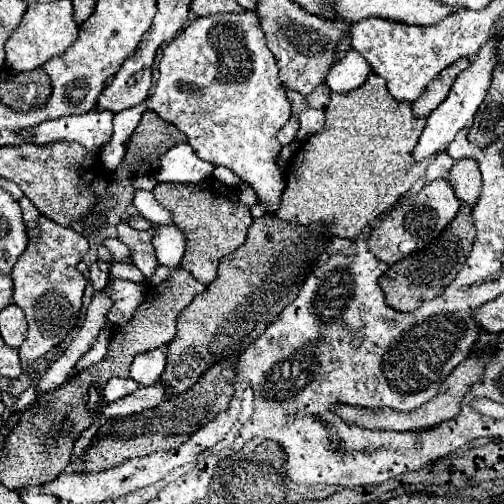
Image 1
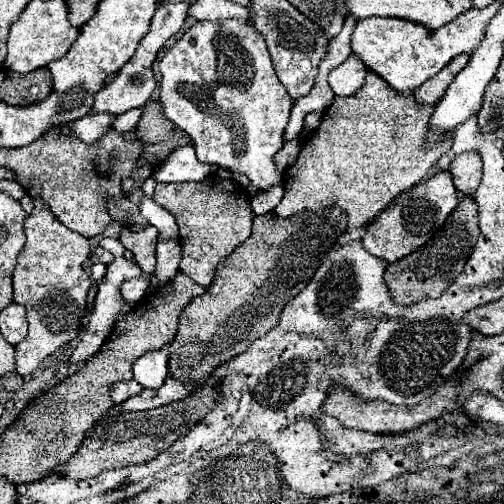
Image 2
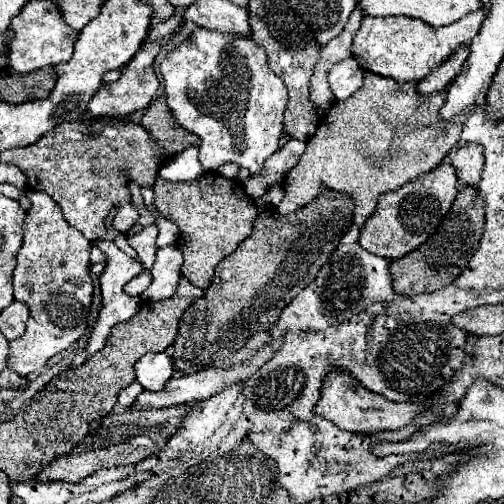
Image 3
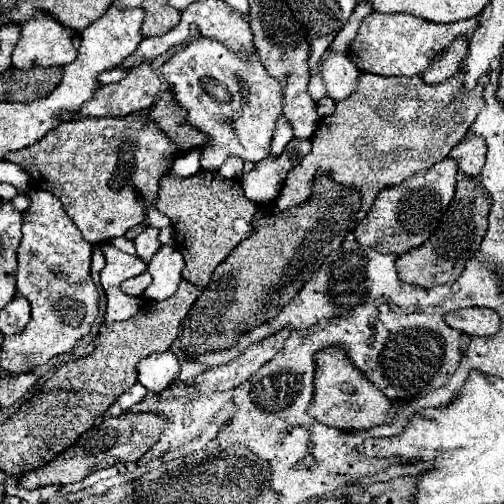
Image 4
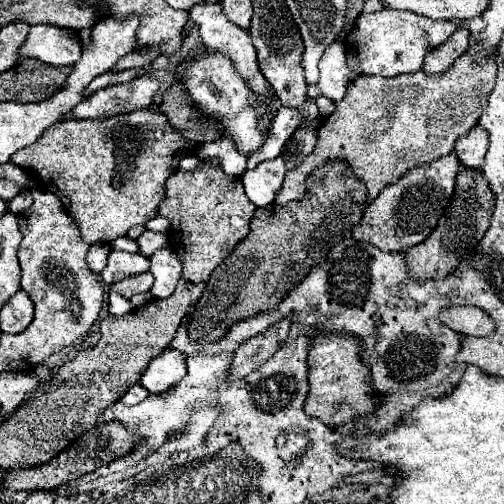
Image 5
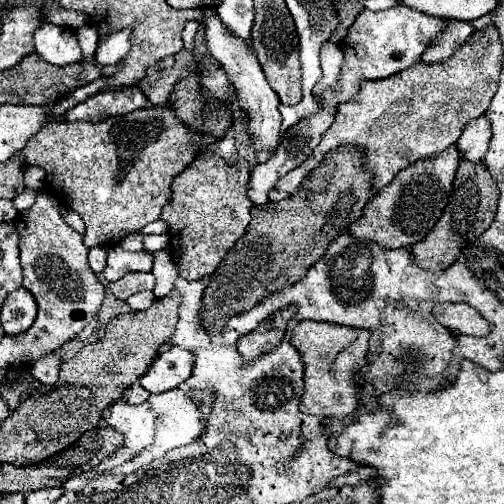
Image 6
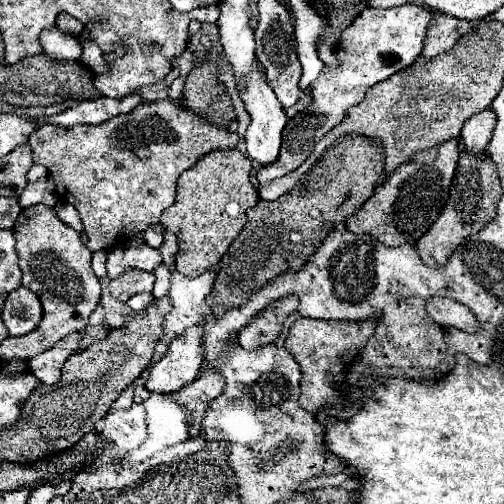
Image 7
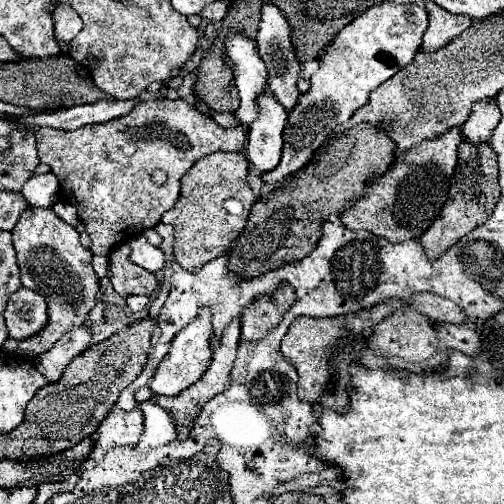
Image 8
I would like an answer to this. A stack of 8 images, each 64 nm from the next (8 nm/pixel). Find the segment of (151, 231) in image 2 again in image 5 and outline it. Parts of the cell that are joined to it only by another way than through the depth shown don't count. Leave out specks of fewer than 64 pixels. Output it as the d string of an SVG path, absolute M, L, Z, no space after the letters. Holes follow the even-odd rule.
M144 232L140 238L138 238L138 246L140 246L140 254L144 256L152 256L156 250L160 248L168 248L168 238L164 234L158 234L158 232Z

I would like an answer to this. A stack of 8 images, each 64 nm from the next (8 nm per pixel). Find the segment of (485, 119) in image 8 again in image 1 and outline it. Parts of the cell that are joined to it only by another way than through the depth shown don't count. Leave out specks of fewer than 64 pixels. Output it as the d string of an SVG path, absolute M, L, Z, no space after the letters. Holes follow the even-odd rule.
M458 160L454 162L448 182L452 184L458 200L466 206L474 206L482 188L482 178L476 160Z

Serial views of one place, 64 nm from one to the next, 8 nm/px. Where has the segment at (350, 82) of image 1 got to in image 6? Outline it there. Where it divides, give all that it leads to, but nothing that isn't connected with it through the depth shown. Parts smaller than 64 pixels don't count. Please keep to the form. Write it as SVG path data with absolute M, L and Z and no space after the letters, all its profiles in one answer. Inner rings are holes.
M332 42L324 44L324 48L320 48L320 64L322 64L322 80L314 86L314 94L336 84L336 78L342 68L342 48Z

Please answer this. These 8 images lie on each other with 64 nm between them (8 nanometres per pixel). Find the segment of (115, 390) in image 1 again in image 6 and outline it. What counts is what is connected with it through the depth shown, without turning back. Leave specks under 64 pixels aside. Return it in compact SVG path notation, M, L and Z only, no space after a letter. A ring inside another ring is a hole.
M134 382L134 384L130 386L130 390L128 390L126 402L128 402L128 404L140 404L140 402L144 402L148 396L150 396L150 392L146 392L138 382Z

